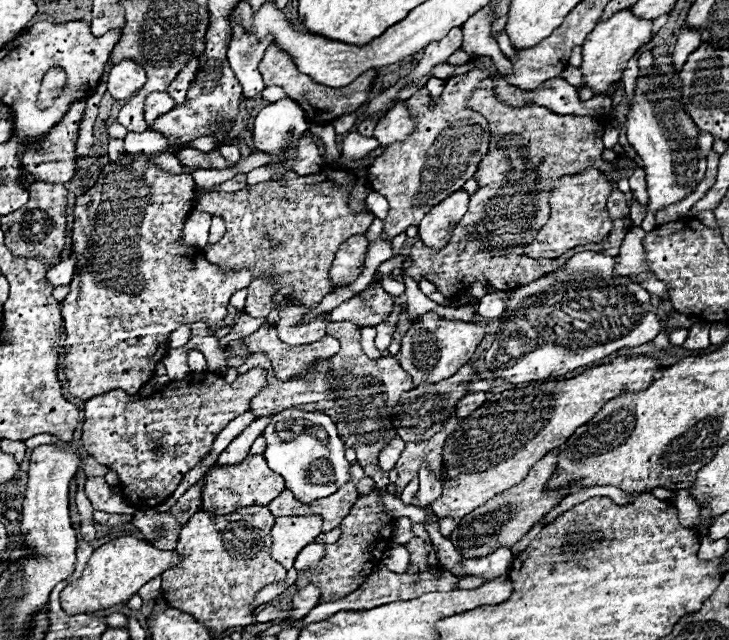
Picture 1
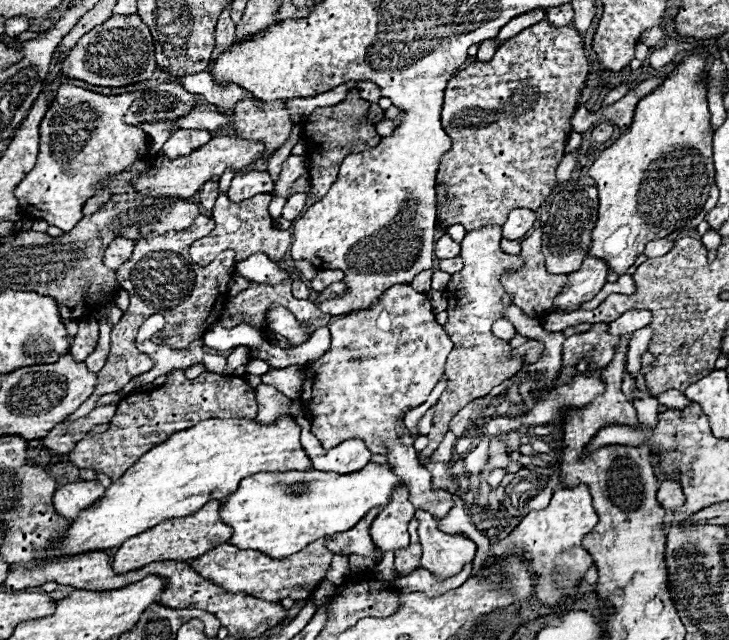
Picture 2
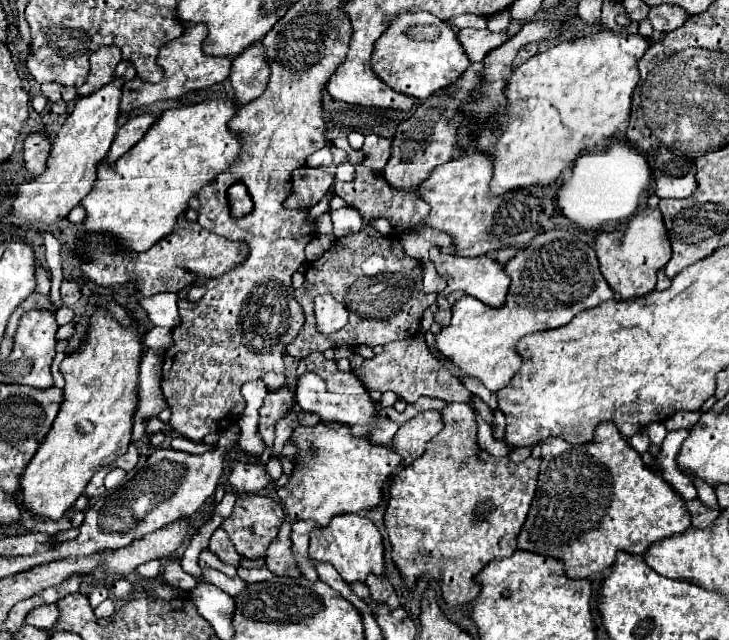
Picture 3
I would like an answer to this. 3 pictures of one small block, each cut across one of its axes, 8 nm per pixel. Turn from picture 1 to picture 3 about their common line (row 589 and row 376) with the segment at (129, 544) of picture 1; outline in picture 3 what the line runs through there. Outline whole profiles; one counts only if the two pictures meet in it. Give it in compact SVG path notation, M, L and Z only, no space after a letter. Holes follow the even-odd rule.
M98 308L88 320L86 340L74 352L68 352L60 364L60 372L64 374L64 402L60 412L48 432L46 440L40 444L34 460L30 460L26 474L22 474L22 504L40 518L58 520L64 512L72 508L76 498L84 492L86 484L102 466L112 464L120 454L124 454L132 442L132 422L138 408L138 386L140 386L140 362L148 350L144 344L144 332L140 330L140 322L128 312L132 318L130 326L120 324L110 310Z

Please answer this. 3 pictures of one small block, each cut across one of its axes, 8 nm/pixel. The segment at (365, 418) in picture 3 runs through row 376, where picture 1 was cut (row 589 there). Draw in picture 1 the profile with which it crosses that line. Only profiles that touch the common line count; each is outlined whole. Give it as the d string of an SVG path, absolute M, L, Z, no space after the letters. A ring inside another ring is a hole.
M308 584L306 588L302 588L302 590L298 590L296 594L294 594L294 598L292 598L292 616L290 616L290 620L286 620L286 622L300 622L304 616L308 616L310 614L310 610L314 608L314 606L318 606L318 600L320 598L320 588L316 586L316 584Z

